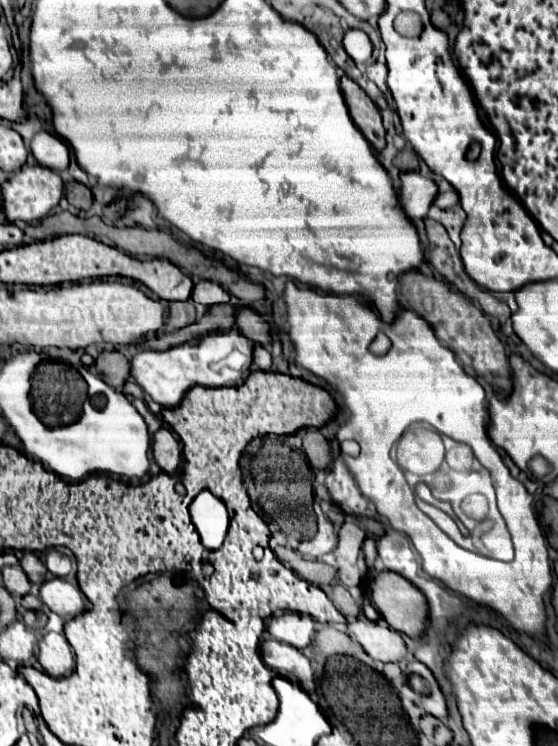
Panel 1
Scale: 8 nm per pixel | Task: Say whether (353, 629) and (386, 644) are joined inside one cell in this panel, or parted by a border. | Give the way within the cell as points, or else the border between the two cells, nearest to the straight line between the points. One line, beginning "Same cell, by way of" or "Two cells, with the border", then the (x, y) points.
Same cell, by way of (370, 630)

